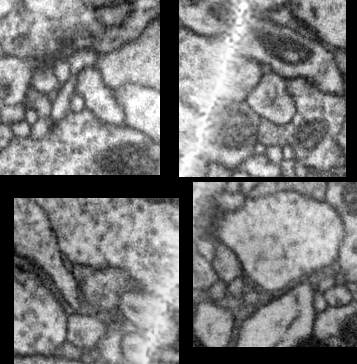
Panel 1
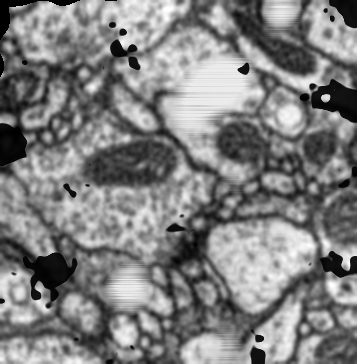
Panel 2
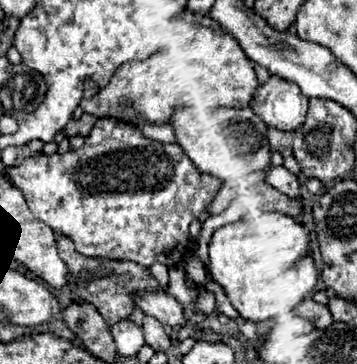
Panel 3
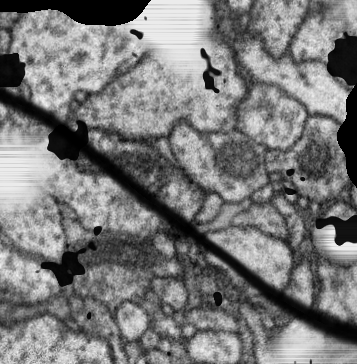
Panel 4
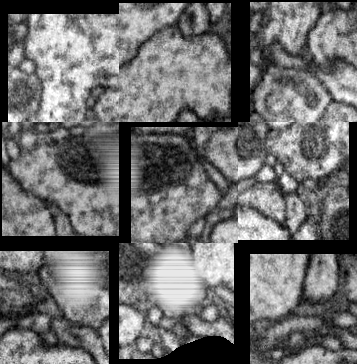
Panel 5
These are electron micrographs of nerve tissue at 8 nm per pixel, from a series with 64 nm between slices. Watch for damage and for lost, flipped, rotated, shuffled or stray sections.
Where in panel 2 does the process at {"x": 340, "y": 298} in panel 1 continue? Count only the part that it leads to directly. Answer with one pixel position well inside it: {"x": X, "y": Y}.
{"x": 322, "y": 321}

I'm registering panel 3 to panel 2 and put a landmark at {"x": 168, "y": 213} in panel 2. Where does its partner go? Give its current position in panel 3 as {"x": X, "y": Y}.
{"x": 171, "y": 220}

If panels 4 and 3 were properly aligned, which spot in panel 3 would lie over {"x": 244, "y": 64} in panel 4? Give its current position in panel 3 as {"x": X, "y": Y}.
{"x": 247, "y": 46}

